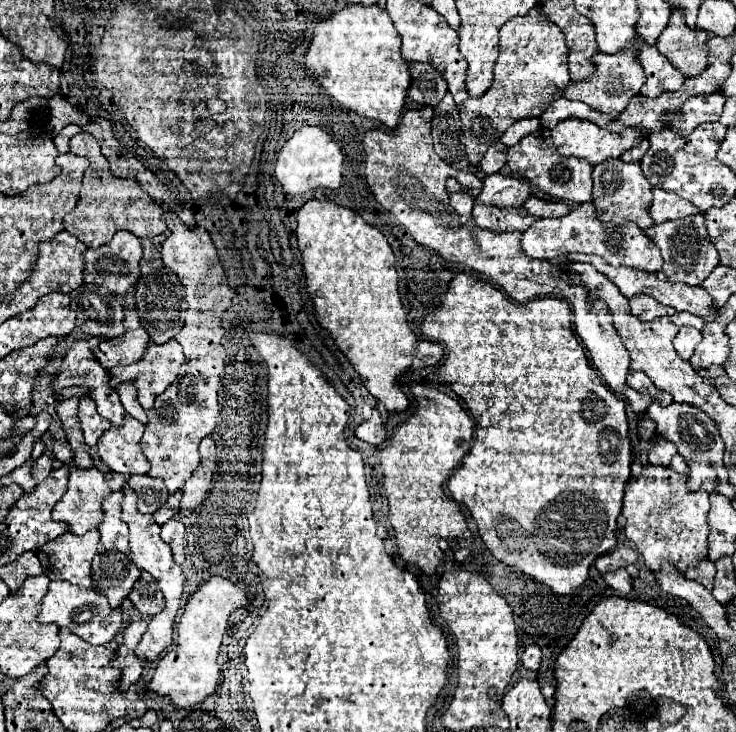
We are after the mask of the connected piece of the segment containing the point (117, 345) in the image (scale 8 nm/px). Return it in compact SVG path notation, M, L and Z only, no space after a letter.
M143 327L129 331L125 337L115 341L101 341L93 353L99 363L103 363L105 369L111 369L115 365L129 365L139 361L143 357L145 349L149 345L149 335Z

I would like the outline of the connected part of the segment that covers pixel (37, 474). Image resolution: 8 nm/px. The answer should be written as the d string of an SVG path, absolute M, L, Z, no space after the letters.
M41 455L37 461L35 461L35 465L33 465L33 479L37 481L37 483L41 483L41 481L45 481L45 477L51 473L51 469L53 469L53 459L51 457L47 457L47 455Z

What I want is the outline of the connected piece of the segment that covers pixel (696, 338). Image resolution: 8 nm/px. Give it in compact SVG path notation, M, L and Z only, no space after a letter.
M681 327L673 345L675 345L675 351L683 357L683 359L689 359L693 355L693 349L695 345L701 341L701 331L693 329L693 327Z

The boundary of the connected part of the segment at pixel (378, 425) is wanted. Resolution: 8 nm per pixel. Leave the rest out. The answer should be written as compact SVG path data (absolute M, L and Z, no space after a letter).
M377 409L373 411L373 417L371 417L371 419L363 421L363 423L355 429L355 435L357 435L357 439L367 441L369 445L375 445L375 447L379 447L381 443L387 441L387 433L385 433L383 421L381 421L381 415L377 413Z

